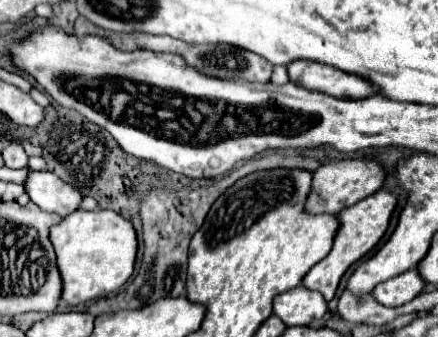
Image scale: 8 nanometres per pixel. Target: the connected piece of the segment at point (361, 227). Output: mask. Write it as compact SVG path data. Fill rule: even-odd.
M384 189L376 191L374 195L370 195L368 199L362 199L358 201L356 205L352 207L346 207L344 211L338 213L338 231L336 231L336 237L334 237L334 247L332 251L320 261L316 263L310 273L302 279L302 285L306 289L312 289L312 291L318 291L324 295L326 301L330 301L338 289L338 283L342 279L342 275L346 273L346 269L360 257L364 257L384 235L386 227L388 227L388 221L390 221L390 215L396 207L396 197Z

